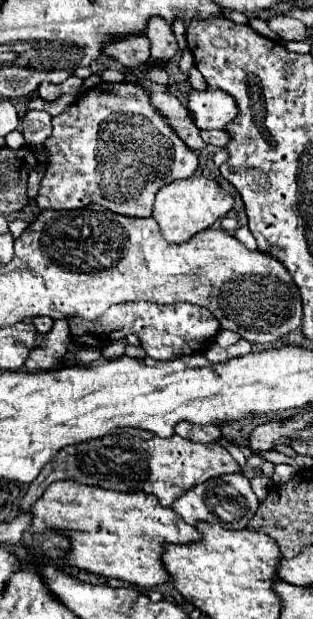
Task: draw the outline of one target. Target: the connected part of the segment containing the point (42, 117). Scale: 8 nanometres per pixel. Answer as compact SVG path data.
M28 110L22 118L22 126L24 126L24 138L26 138L28 146L30 144L42 144L46 140L46 136L52 132L48 112Z

